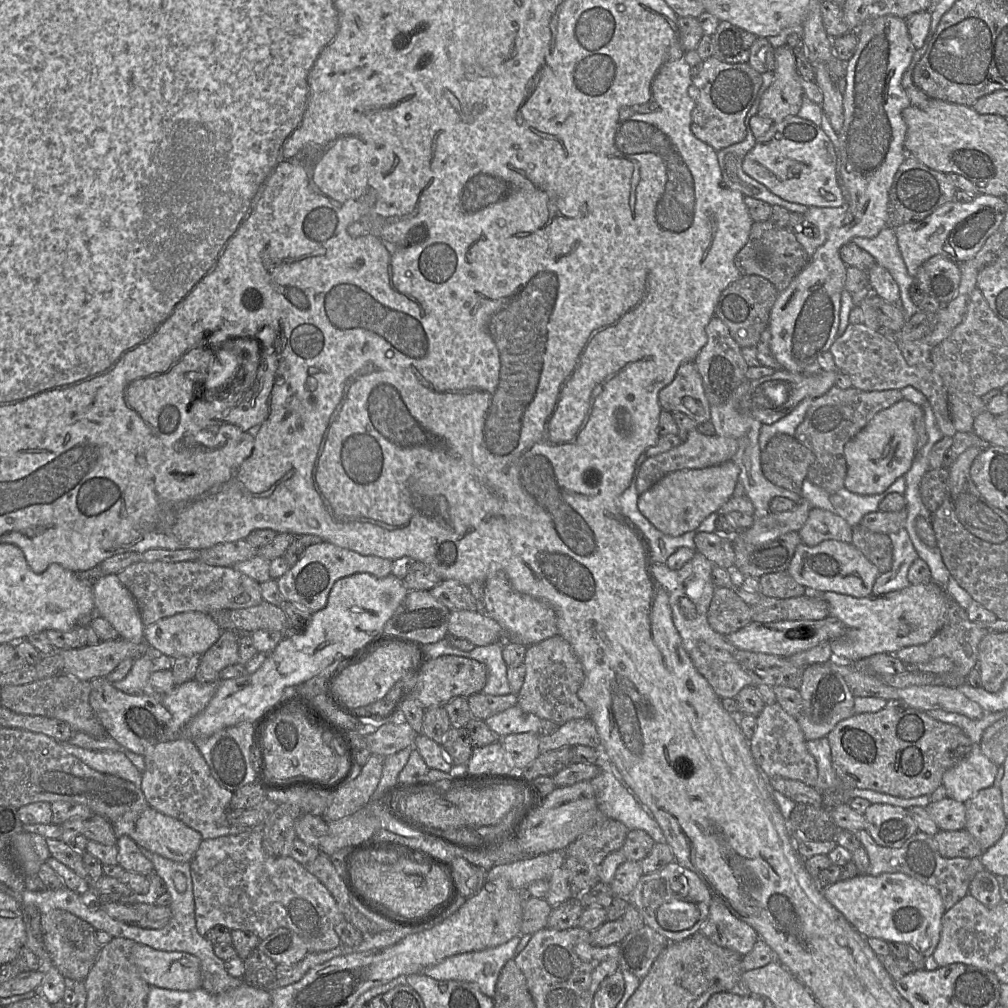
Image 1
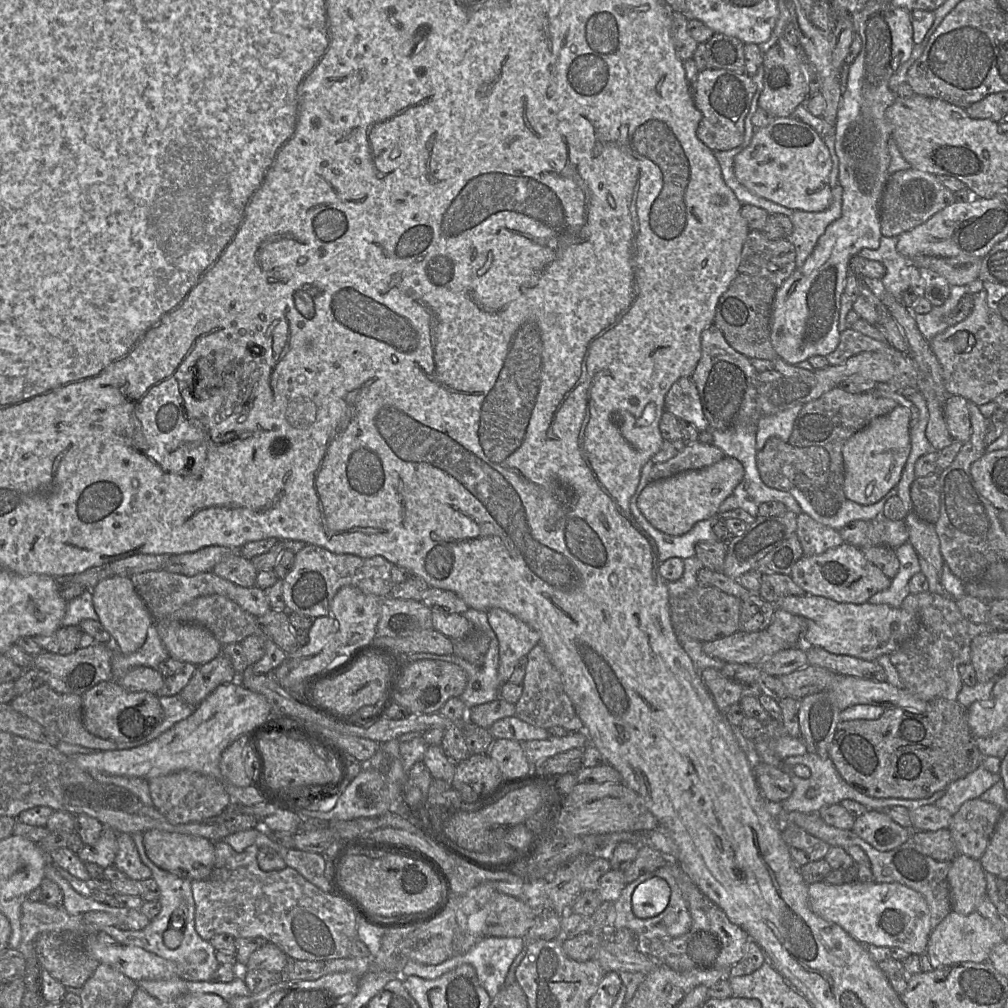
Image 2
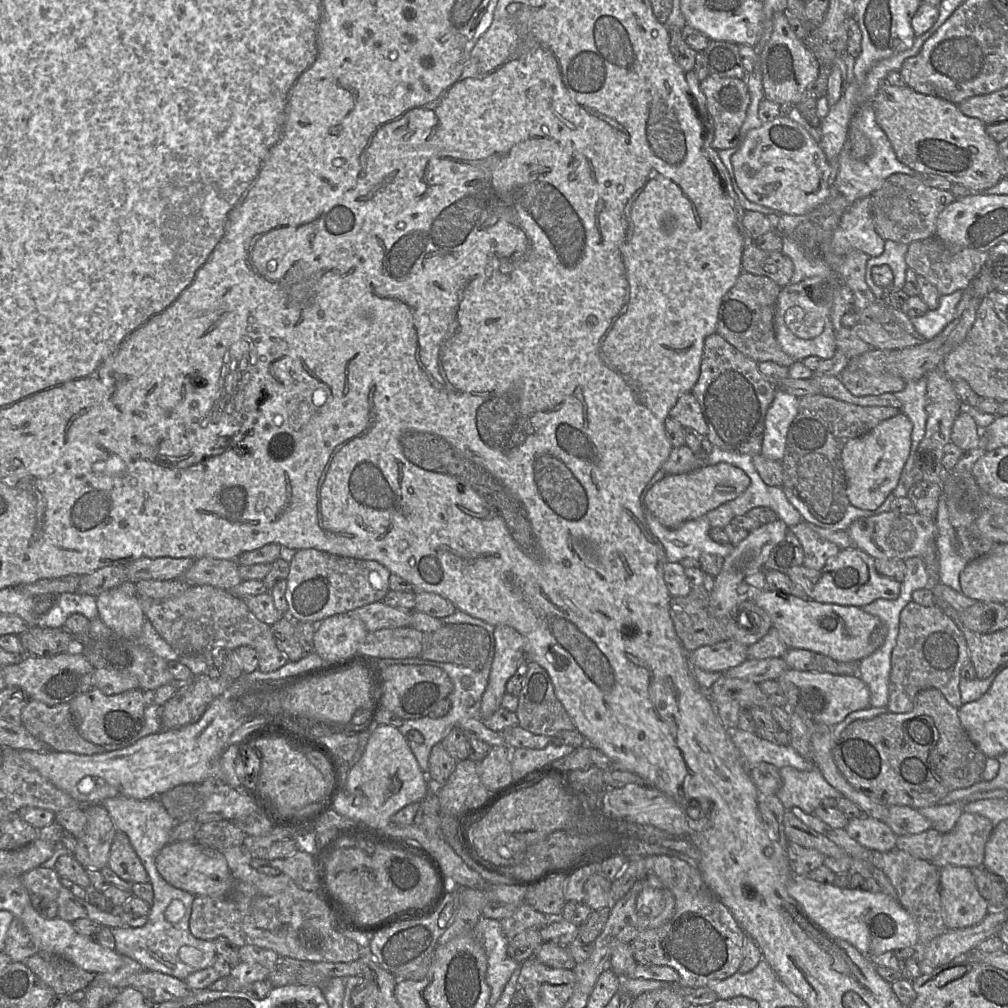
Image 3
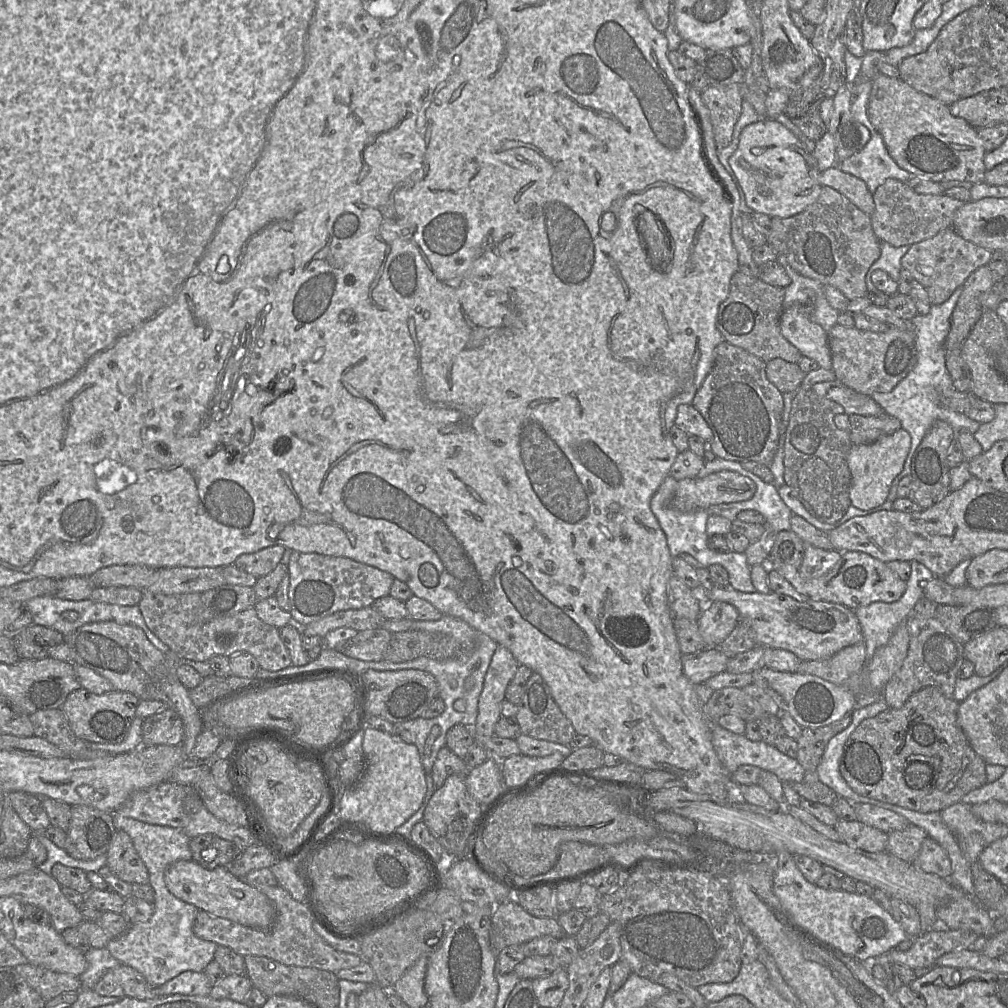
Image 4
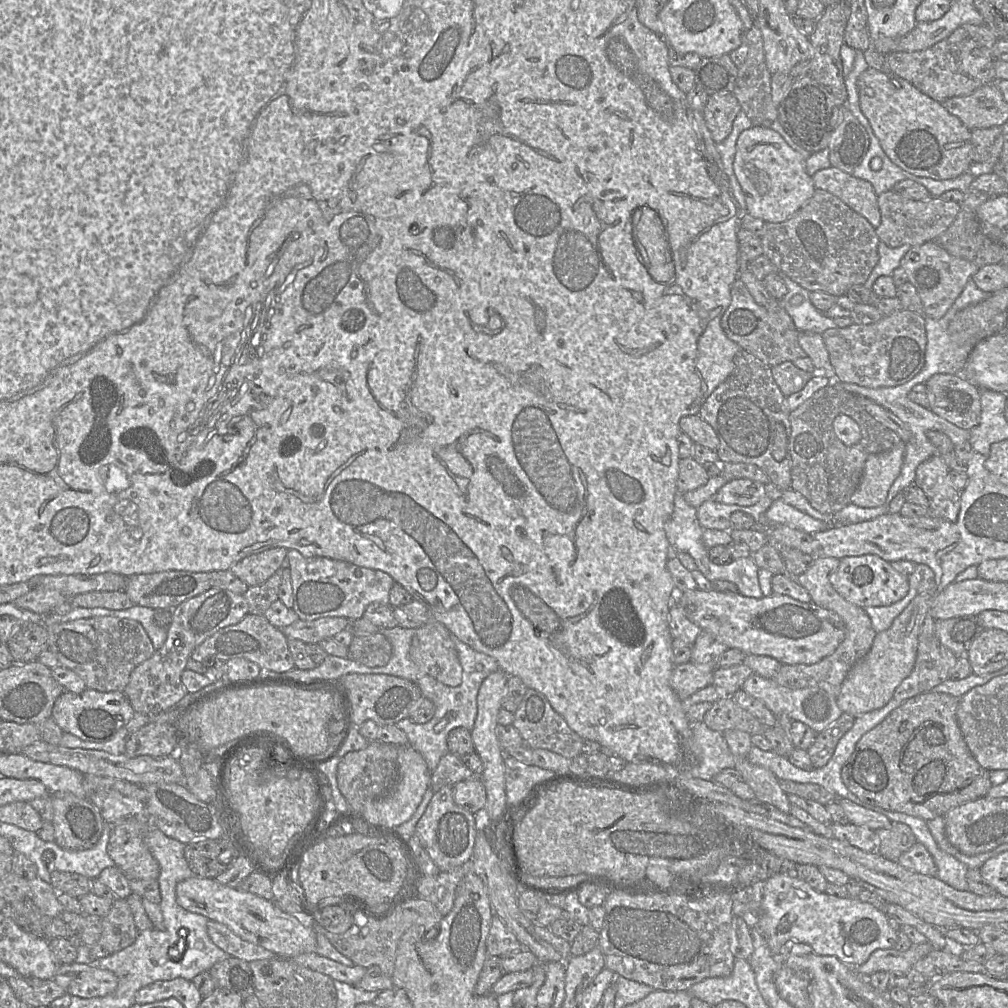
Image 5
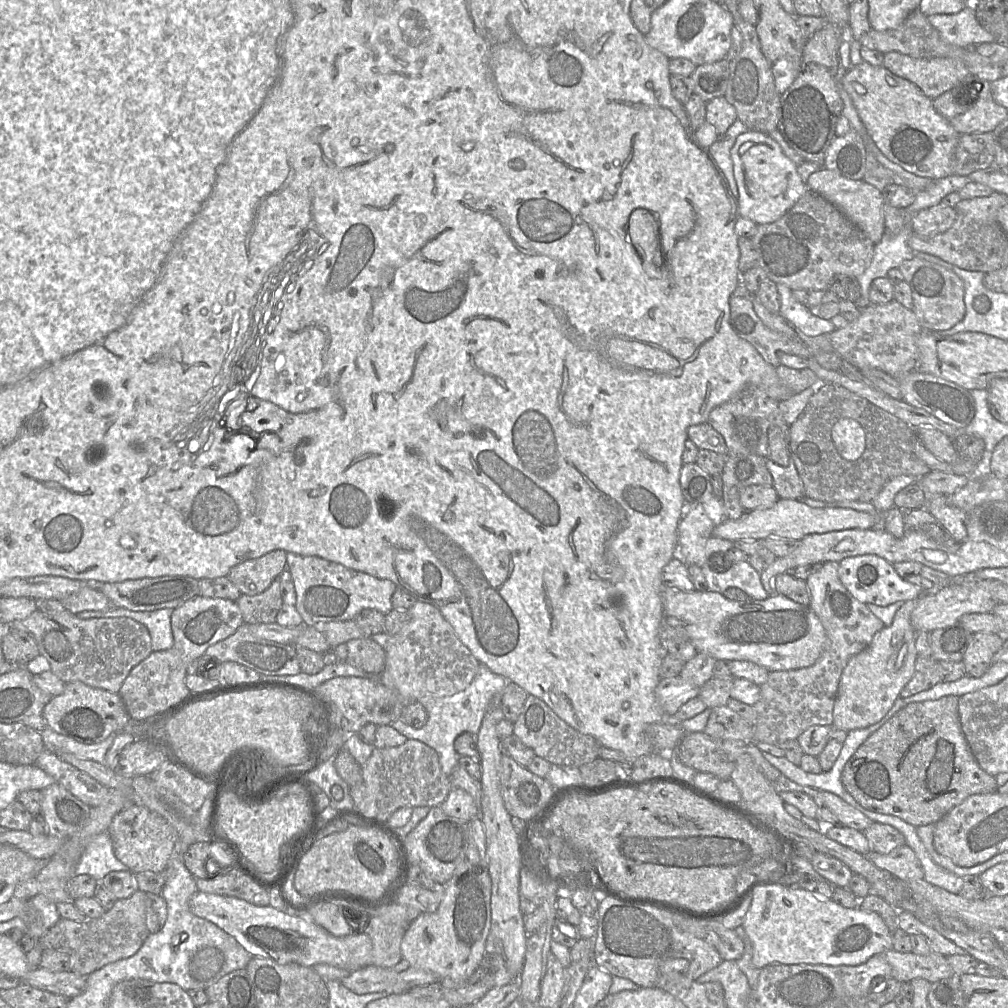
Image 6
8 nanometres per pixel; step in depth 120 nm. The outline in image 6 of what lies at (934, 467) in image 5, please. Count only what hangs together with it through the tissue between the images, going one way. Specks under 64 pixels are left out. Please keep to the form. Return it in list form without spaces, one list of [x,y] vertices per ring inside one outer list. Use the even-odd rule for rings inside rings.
[[[934,495],[928,497],[924,508],[949,531],[957,543],[962,543],[967,537],[967,513],[947,503],[948,495]]]

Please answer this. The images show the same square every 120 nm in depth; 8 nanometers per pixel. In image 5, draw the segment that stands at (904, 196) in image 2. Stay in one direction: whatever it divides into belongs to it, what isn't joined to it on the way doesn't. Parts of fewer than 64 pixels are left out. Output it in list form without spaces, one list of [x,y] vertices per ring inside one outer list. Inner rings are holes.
[[[893,190],[878,195],[877,203],[881,222],[875,229],[876,234],[880,241],[891,248],[897,248],[904,244],[918,246],[934,241],[949,228],[960,210],[959,202],[945,201],[940,197],[916,201],[904,198]]]

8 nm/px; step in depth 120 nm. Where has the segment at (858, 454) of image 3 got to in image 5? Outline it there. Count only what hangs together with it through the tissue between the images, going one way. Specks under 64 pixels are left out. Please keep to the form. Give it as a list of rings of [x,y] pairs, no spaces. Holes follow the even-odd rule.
[[[905,442],[892,449],[870,455],[864,466],[859,486],[851,503],[862,508],[874,508],[885,503],[888,491],[898,477],[904,459]]]

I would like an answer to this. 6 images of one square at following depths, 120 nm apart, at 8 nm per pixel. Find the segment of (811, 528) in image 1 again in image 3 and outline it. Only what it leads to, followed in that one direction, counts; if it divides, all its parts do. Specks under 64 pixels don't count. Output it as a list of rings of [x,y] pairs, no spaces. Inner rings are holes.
[[[801,521],[789,528],[801,542],[804,551],[803,564],[810,569],[823,568],[827,560],[841,550],[836,544],[822,538],[810,527],[810,523]]]

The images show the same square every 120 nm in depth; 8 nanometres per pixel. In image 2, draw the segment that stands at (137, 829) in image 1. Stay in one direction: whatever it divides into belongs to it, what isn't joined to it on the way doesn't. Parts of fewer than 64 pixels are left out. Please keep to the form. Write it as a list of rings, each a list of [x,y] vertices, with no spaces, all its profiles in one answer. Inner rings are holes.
[[[157,829],[143,833],[143,843],[148,858],[160,869],[190,881],[207,879],[214,867],[214,842],[199,836],[172,833]]]

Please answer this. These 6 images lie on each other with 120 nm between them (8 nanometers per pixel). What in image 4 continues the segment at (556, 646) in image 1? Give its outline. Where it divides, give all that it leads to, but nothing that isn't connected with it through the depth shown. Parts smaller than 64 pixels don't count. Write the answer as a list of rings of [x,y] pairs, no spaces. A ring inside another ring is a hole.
[[[532,672],[518,705],[516,720],[522,734],[568,745],[576,734],[571,722],[554,701],[541,675]]]

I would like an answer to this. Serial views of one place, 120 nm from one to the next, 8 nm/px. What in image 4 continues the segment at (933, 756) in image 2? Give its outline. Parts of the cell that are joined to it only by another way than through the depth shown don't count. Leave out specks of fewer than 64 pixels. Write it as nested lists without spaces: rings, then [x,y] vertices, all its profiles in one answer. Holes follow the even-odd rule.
[[[925,687],[913,693],[901,708],[887,709],[874,717],[863,720],[845,742],[839,765],[840,774],[849,787],[861,796],[921,813],[941,812],[947,807],[960,802],[961,798],[967,793],[985,785],[987,778],[985,761],[972,749],[958,724],[958,708],[959,702],[946,697],[937,687]]]

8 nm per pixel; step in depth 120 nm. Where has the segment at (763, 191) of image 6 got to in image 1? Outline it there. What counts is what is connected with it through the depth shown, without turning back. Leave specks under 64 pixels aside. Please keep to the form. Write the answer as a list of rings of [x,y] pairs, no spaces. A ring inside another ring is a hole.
[[[799,116],[773,123],[744,157],[742,169],[773,194],[789,202],[820,208],[837,208],[845,203],[837,182],[833,143],[821,126]]]

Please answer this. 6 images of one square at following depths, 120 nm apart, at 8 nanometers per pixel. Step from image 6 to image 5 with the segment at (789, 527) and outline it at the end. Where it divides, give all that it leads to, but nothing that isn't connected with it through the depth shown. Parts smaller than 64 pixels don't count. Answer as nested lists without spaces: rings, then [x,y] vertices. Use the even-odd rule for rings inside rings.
[[[781,498],[772,502],[765,517],[767,525],[788,525],[809,534],[832,528],[826,522],[815,519],[785,503]]]

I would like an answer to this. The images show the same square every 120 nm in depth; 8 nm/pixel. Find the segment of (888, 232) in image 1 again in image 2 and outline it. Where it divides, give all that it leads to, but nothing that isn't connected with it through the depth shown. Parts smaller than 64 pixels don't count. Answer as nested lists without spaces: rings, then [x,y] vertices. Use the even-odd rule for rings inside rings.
[[[882,235],[878,249],[862,249],[859,253],[863,258],[883,264],[886,269],[881,280],[861,277],[861,281],[881,301],[887,291],[901,302],[903,292],[910,288],[908,265],[911,261],[897,251],[897,242],[898,237]]]

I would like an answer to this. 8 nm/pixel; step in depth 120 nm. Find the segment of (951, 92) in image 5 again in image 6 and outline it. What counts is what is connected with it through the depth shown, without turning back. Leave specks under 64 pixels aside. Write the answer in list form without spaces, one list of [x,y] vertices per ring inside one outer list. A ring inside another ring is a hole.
[[[897,51],[884,54],[883,66],[917,85],[930,99],[958,85],[970,75],[964,63],[954,58],[914,58]]]

